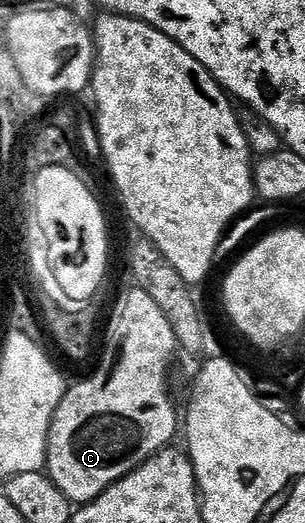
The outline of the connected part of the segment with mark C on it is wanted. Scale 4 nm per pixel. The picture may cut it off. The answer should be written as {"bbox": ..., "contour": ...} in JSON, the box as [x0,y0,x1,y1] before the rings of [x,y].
{"bbox":[45,286,181,506],"contour":[[[137,286],[132,292],[127,292],[119,300],[119,309],[115,312],[115,329],[111,332],[111,344],[115,347],[115,353],[111,356],[111,365],[107,368],[107,373],[99,372],[96,376],[91,376],[88,380],[83,380],[79,385],[68,387],[66,396],[59,403],[59,408],[55,412],[55,418],[51,421],[51,429],[47,435],[47,463],[45,465],[46,475],[65,494],[65,498],[71,501],[72,505],[82,506],[91,503],[99,497],[102,492],[109,486],[113,486],[121,478],[128,476],[133,470],[137,470],[151,456],[156,456],[159,452],[168,447],[167,444],[175,436],[175,431],[180,431],[181,416],[175,413],[175,404],[170,400],[167,394],[167,367],[171,364],[171,359],[177,352],[177,341],[175,328],[171,325],[171,320],[160,306],[158,301],[151,297],[146,287]]]}

